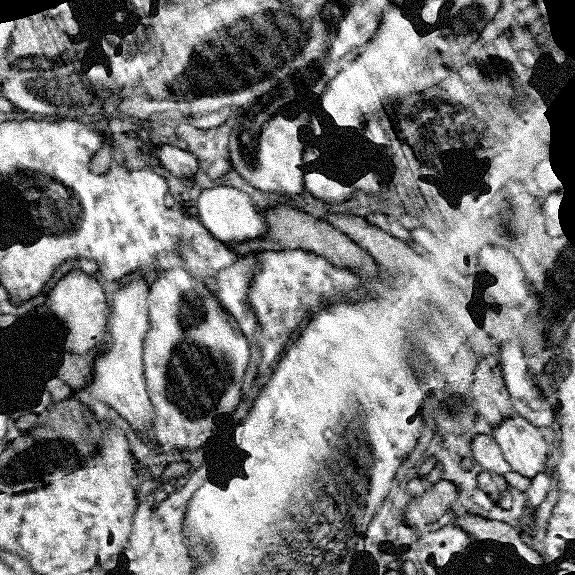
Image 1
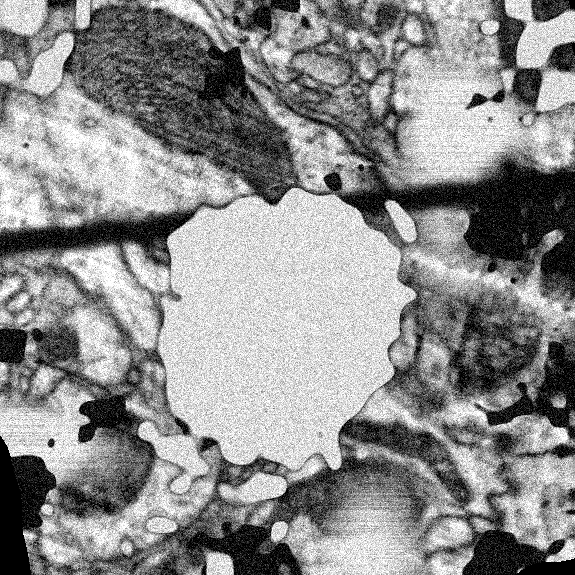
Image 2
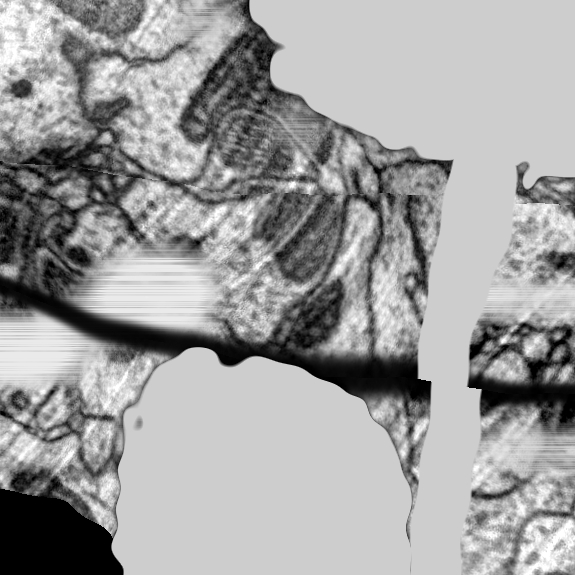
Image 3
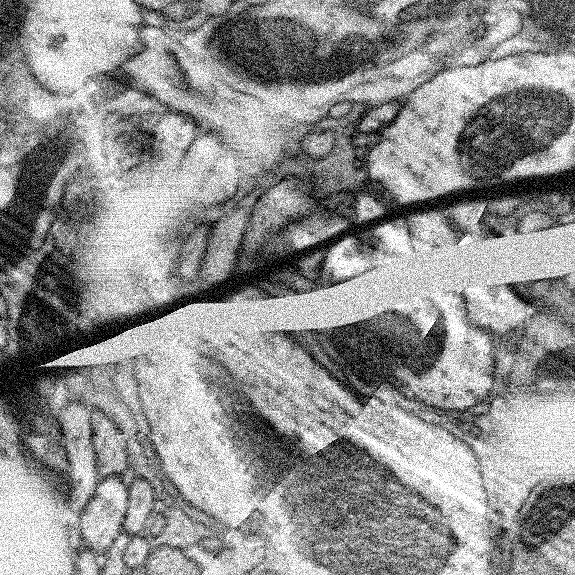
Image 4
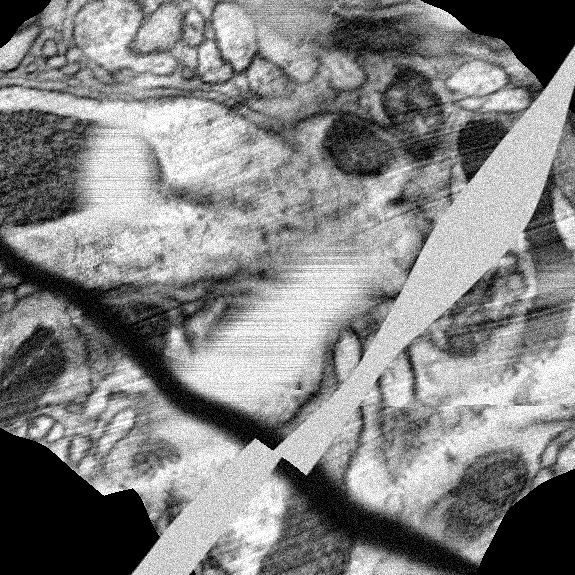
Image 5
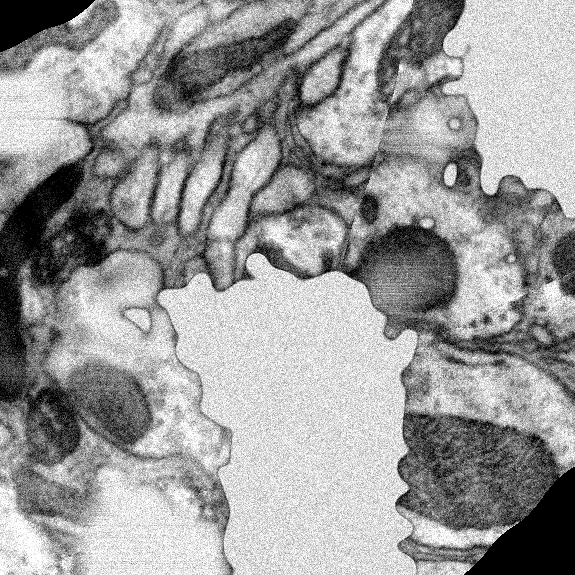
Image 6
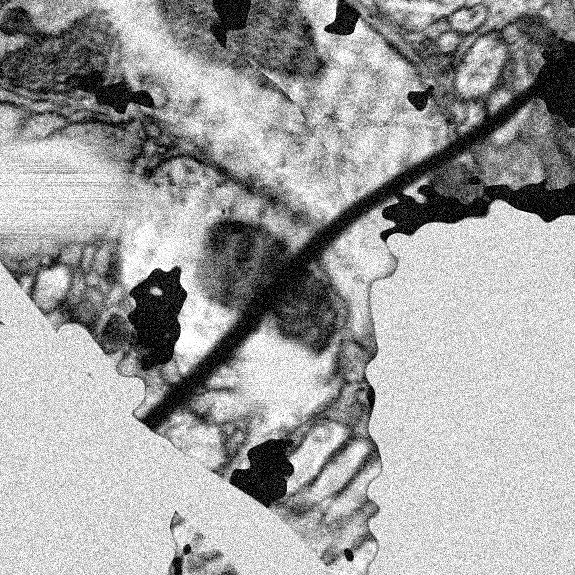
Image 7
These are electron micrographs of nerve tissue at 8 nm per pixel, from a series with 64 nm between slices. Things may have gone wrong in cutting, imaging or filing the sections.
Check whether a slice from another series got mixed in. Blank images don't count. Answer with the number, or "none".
3

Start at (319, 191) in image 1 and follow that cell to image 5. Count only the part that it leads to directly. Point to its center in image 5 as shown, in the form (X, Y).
(349, 353)

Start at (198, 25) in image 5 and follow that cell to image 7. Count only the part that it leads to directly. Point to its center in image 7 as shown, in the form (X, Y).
(469, 20)

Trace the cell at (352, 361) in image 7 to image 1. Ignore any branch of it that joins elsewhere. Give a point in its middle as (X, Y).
(390, 224)

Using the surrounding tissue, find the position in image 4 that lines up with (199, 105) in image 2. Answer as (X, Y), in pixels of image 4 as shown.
(327, 483)

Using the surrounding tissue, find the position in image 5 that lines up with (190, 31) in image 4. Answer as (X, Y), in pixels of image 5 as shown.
(556, 442)

